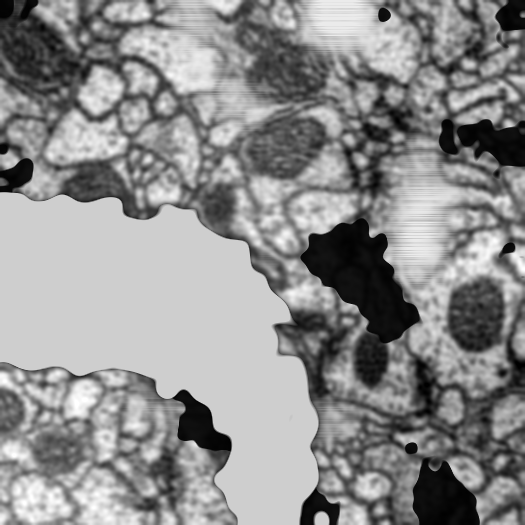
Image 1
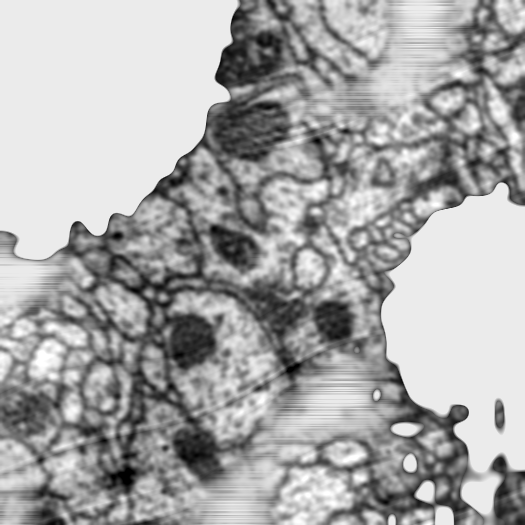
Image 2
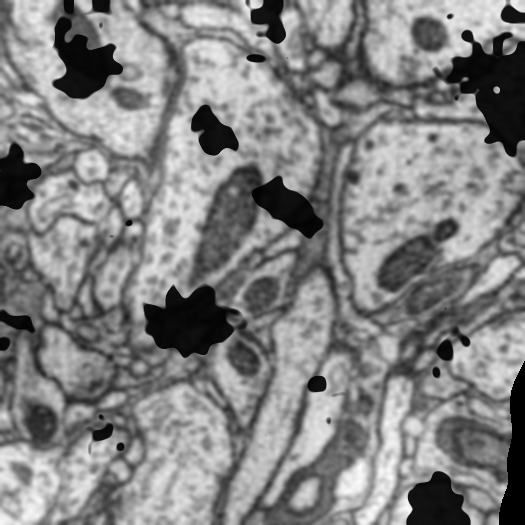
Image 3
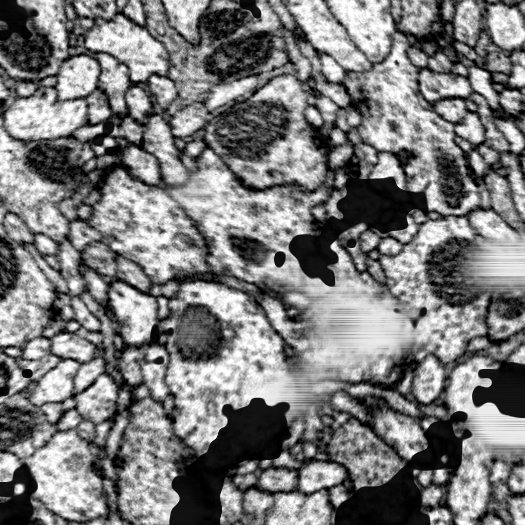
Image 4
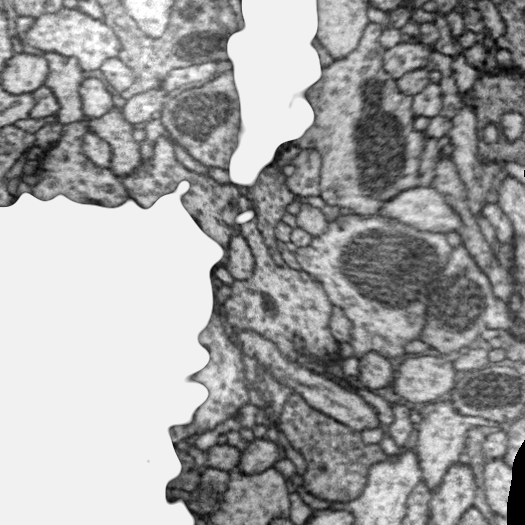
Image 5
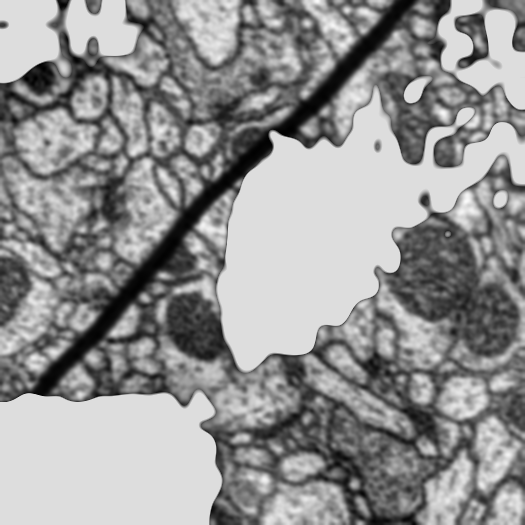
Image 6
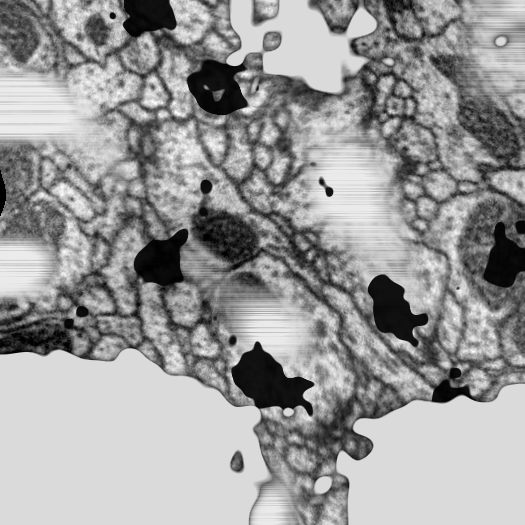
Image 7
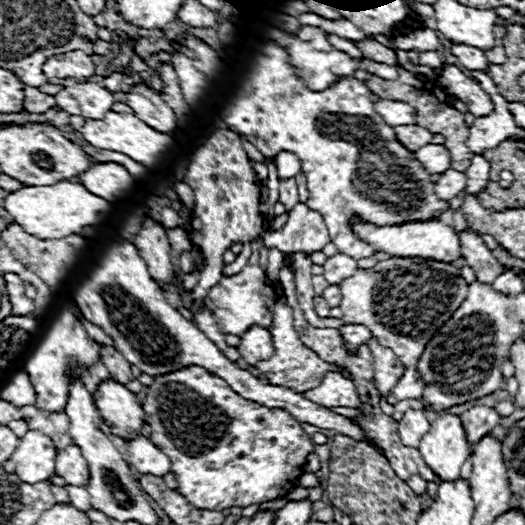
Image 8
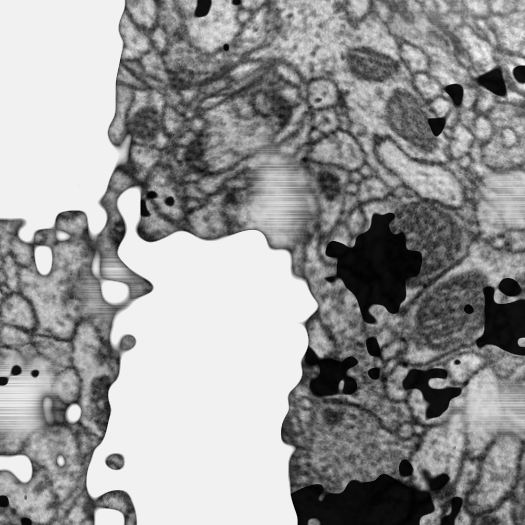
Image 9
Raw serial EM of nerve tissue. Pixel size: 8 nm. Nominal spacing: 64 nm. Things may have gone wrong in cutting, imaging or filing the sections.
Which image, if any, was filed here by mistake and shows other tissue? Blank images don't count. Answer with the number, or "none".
3

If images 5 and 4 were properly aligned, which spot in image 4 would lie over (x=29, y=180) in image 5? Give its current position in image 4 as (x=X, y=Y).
(x=82, y=199)

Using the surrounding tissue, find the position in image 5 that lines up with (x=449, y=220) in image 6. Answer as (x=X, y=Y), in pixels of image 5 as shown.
(x=400, y=220)

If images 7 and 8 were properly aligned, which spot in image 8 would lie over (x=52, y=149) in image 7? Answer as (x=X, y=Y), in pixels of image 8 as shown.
(x=16, y=271)

